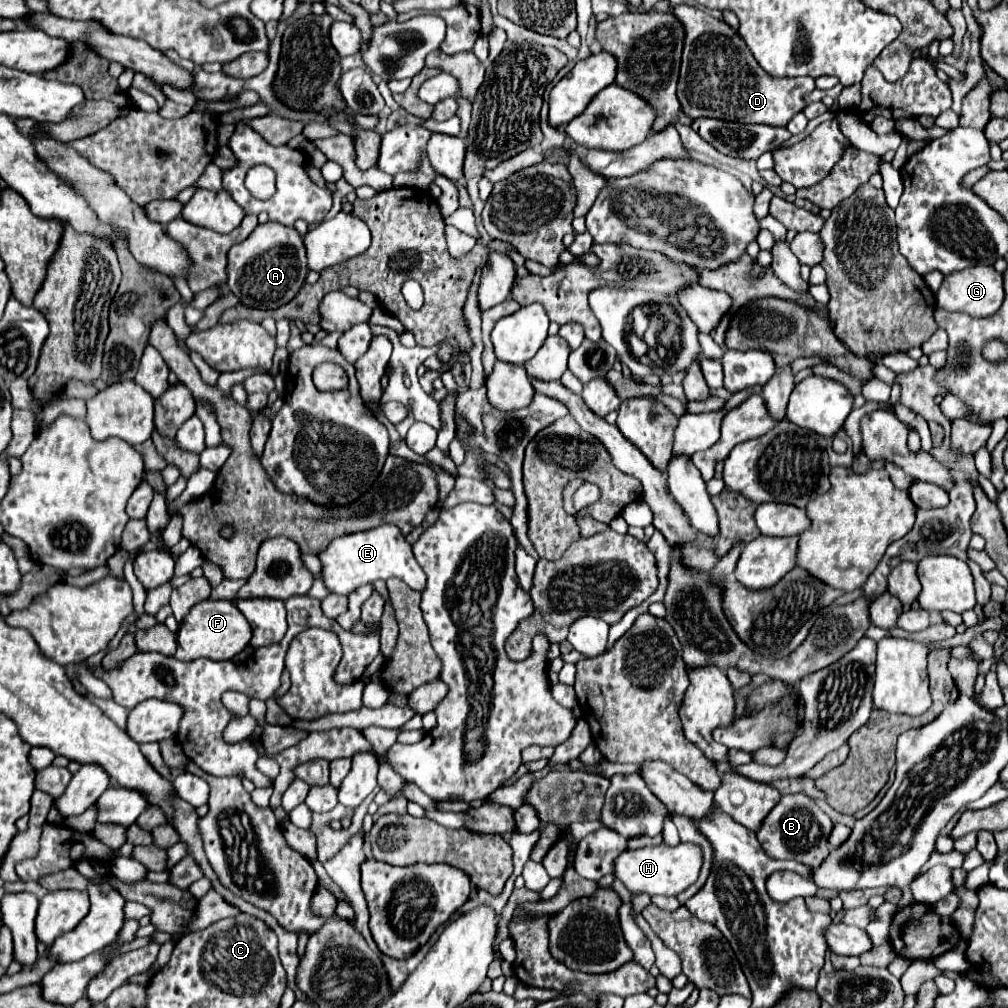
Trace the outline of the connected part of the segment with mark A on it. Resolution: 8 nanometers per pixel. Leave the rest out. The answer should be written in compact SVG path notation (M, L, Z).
M265 222L255 228L255 232L233 246L227 264L227 290L231 290L243 306L259 310L275 310L295 298L305 282L309 268L305 258L303 236L293 228L279 222Z

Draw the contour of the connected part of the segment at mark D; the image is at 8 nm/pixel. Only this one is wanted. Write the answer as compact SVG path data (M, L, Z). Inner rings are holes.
M679 6L673 12L685 26L685 48L677 98L683 114L691 120L719 118L745 124L787 126L787 122L805 108L805 96L815 90L813 78L771 78L763 72L747 44L729 24L691 6Z

